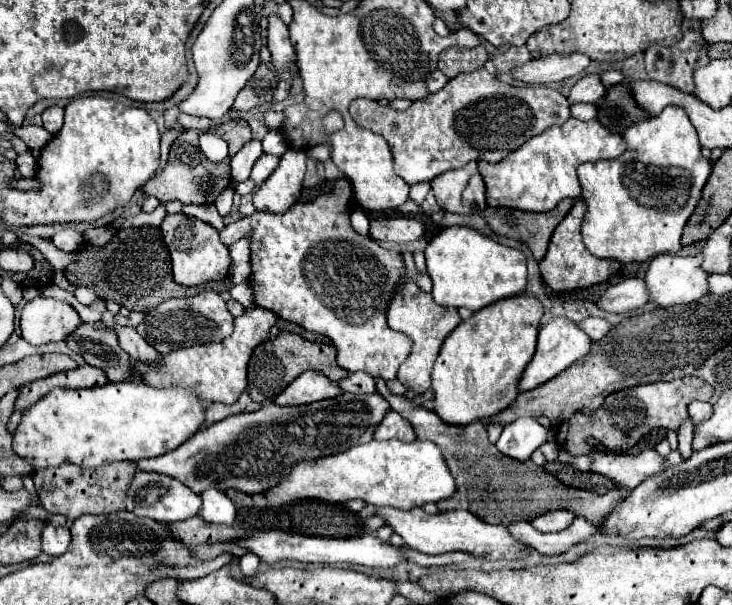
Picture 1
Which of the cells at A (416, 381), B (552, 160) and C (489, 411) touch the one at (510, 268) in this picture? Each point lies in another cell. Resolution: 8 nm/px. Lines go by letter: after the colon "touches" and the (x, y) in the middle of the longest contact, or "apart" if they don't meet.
A: touches (441, 304)
B: apart
C: touches (500, 300)

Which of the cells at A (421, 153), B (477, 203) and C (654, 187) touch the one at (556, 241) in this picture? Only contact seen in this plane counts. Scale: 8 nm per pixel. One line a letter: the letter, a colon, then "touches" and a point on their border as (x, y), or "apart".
A: apart
B: apart
C: touches (584, 241)

